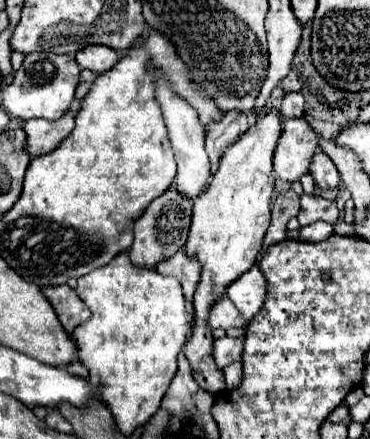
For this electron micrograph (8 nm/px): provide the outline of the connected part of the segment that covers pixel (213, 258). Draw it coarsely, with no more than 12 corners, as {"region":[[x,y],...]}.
{"region":[[276,109],[226,149],[194,201],[202,267],[182,353],[224,391],[208,313],[270,227]]}

